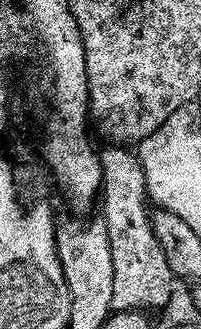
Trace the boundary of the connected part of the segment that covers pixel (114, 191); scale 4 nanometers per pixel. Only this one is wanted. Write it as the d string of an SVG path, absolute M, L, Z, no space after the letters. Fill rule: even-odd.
M109 143L101 155L101 191L99 194L100 216L105 222L107 239L111 247L111 267L113 268L113 309L139 309L154 311L161 309L173 297L173 272L167 267L163 247L153 234L150 210L145 210L147 190L145 171L140 156L133 153L128 144Z

